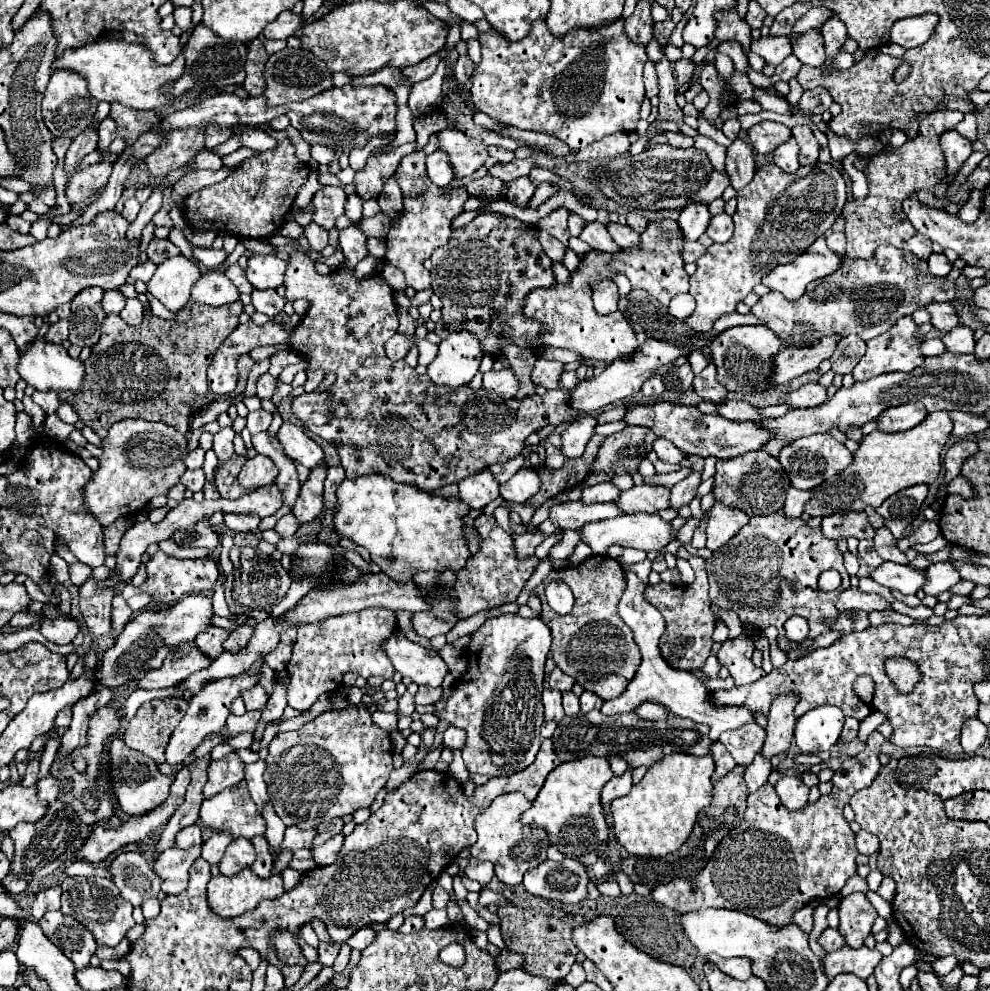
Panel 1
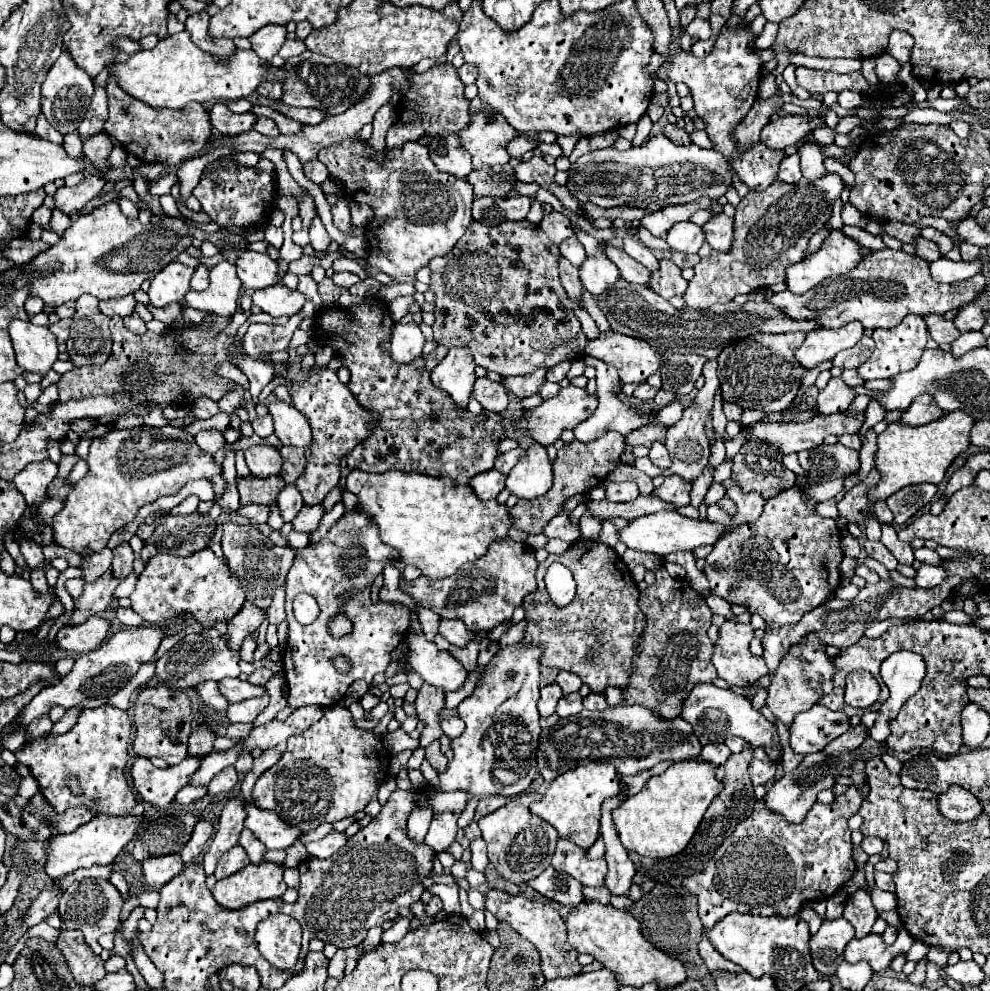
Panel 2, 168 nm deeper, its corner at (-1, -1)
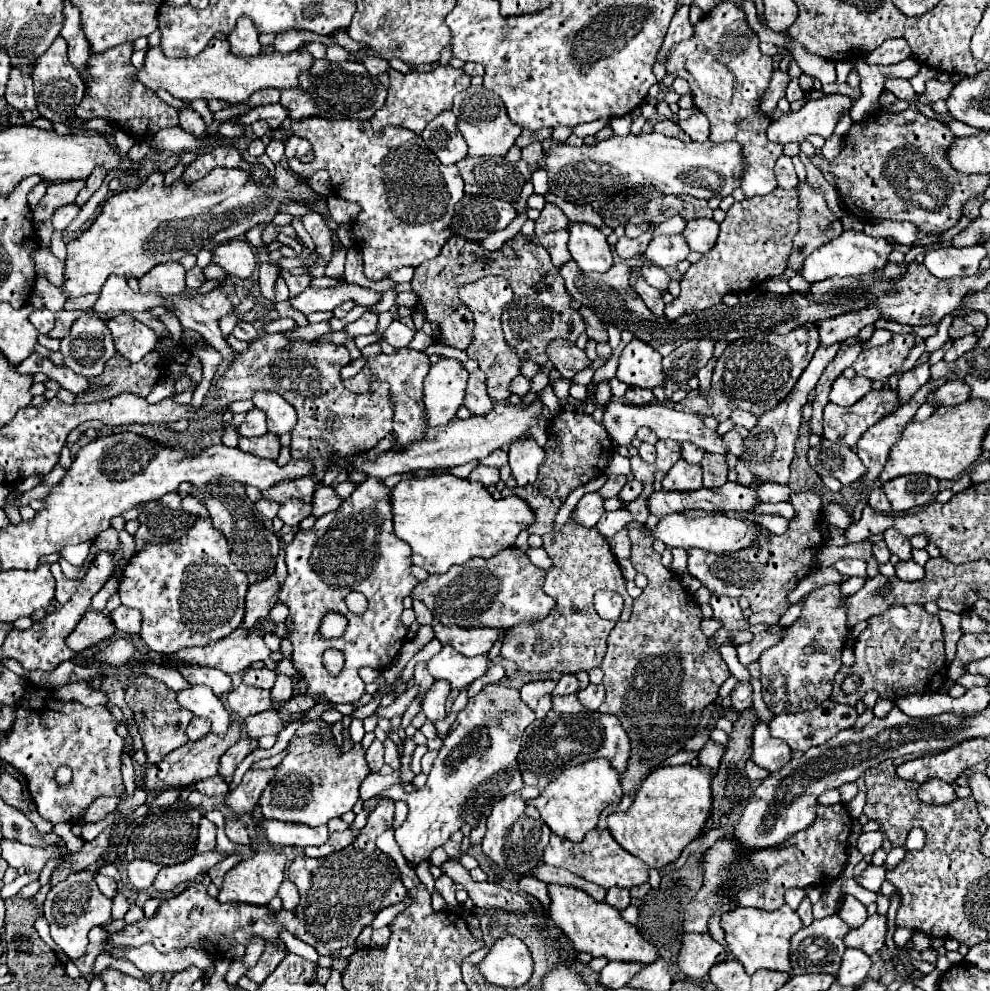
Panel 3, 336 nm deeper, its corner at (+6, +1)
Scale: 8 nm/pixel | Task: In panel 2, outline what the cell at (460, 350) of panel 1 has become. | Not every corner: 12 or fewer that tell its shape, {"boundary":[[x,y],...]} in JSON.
{"boundary":[[452,347],[432,369],[432,383],[466,409],[476,363],[466,347]]}

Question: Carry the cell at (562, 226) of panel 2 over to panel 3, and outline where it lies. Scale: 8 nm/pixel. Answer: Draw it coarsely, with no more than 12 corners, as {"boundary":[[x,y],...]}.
{"boundary":[[547,203],[535,221],[535,235],[567,229],[567,215]]}

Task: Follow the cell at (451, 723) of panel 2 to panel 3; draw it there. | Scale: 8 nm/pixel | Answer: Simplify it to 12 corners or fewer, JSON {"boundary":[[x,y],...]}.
{"boundary":[[435,681],[423,701],[429,721],[447,717],[449,683]]}

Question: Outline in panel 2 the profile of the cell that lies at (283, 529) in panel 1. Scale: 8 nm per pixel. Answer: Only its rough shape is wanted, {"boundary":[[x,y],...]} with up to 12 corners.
{"boundary":[[322,503],[304,505],[292,521],[296,531],[318,529]]}

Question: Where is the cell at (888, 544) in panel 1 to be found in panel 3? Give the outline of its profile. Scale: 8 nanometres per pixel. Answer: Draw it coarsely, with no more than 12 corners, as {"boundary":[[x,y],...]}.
{"boundary":[[887,529],[883,541],[901,561],[911,559],[911,545],[899,531]]}

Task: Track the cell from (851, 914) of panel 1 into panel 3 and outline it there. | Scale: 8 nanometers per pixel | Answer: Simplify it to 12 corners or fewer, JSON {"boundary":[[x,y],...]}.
{"boundary":[[845,895],[837,915],[857,929],[867,909],[853,895]]}

